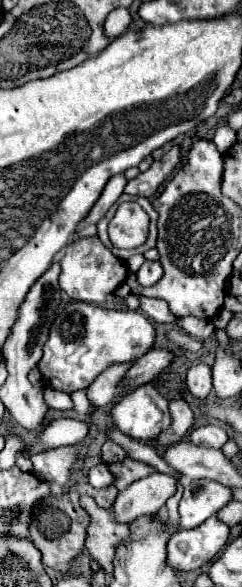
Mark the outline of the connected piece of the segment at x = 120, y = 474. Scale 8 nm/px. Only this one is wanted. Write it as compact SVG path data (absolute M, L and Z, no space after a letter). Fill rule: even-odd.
M125 458L125 460L117 462L117 464L111 464L109 469L115 476L115 486L119 491L133 484L135 480L145 478L145 476L149 476L151 472L155 472L153 466L143 464L143 462L137 462L137 460L133 460L133 458Z

